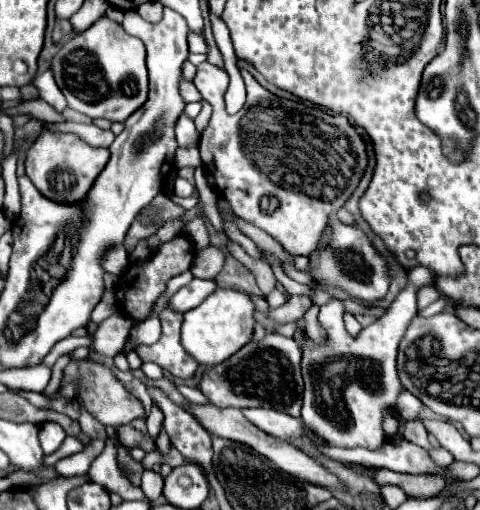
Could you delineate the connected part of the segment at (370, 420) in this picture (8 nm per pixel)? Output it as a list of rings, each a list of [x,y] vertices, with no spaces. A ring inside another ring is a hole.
[[[420,266],[408,272],[408,280],[410,284],[392,302],[388,314],[362,328],[356,338],[344,328],[344,306],[340,300],[320,306],[318,324],[326,332],[326,340],[322,344],[316,344],[312,338],[308,338],[308,334],[304,334],[300,364],[302,378],[306,382],[302,420],[306,428],[328,446],[380,450],[386,442],[386,432],[382,426],[384,410],[394,410],[396,400],[404,390],[396,370],[398,344],[404,338],[408,324],[414,320],[412,316],[418,312],[416,292],[418,288],[432,284],[432,274]]]

